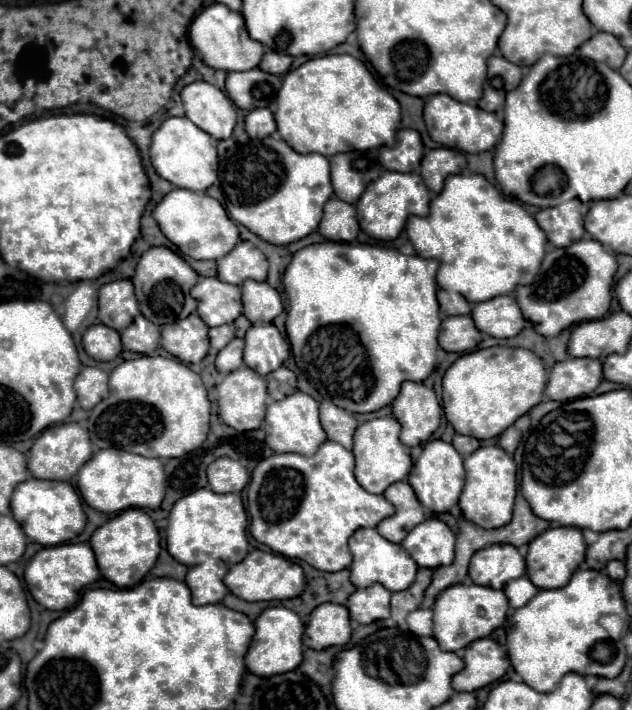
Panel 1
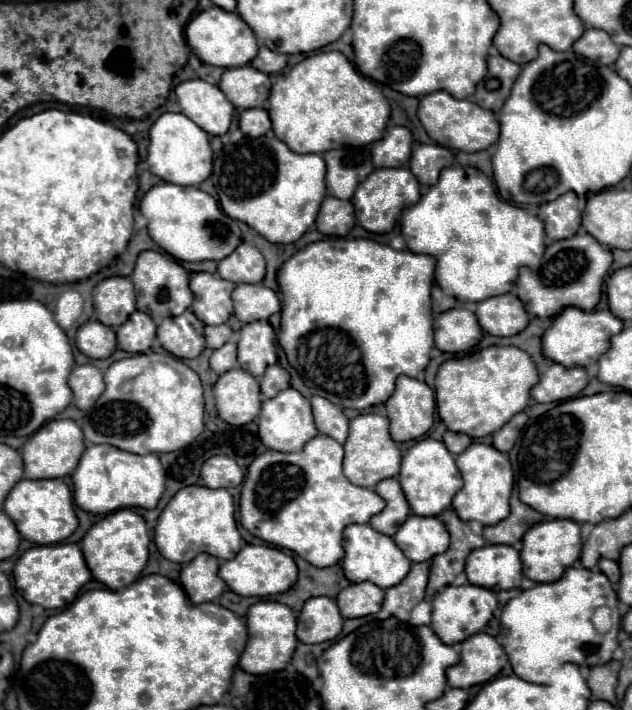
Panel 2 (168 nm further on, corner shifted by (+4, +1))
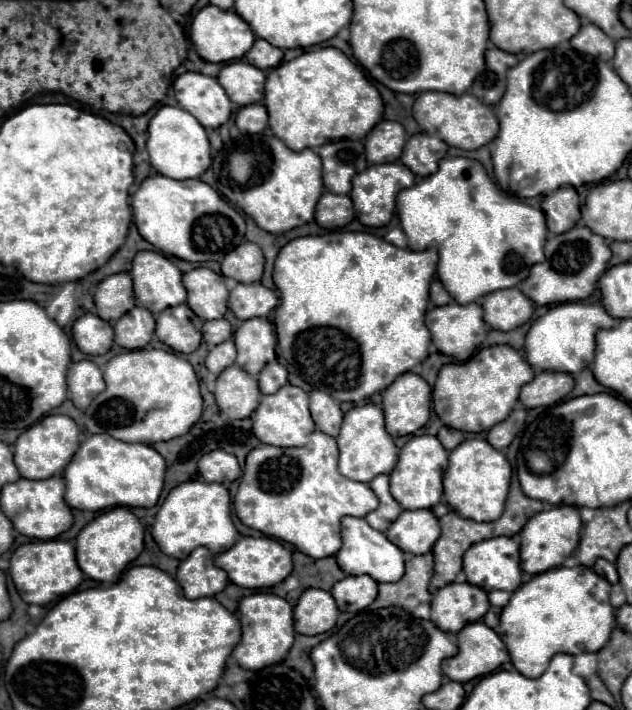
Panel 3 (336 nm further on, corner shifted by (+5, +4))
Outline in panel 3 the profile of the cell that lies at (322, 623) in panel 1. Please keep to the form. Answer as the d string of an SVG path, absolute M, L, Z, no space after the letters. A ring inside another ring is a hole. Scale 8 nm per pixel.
M307 588L293 610L295 632L315 636L329 632L337 622L337 604L333 596L319 588Z

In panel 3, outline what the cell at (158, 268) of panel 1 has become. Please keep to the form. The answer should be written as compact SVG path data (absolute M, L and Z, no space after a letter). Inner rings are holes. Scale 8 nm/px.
M137 252L131 278L137 302L153 314L185 304L187 300L181 270L159 252Z

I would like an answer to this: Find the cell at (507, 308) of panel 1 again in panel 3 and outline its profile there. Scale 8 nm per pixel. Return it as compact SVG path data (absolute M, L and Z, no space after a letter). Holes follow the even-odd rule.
M517 288L491 292L481 298L485 320L495 330L513 330L525 324L533 314L533 302Z

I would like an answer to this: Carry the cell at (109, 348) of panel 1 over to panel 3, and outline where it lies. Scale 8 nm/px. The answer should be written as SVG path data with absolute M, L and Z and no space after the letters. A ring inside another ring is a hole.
M83 314L73 324L73 338L81 352L97 356L105 354L113 344L113 328L109 322L101 320L97 314Z

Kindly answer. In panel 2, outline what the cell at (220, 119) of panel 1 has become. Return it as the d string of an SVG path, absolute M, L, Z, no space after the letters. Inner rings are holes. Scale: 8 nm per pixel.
M192 79L180 83L174 91L182 113L200 129L204 129L210 137L226 135L234 107L216 85L210 85L202 79Z

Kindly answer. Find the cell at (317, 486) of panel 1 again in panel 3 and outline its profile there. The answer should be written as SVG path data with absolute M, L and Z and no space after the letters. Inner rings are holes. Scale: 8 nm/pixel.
M315 430L301 448L261 444L247 454L245 470L233 506L239 520L265 536L285 540L311 558L327 558L341 548L339 522L343 516L365 516L379 506L369 484L347 480L337 472L335 438Z

